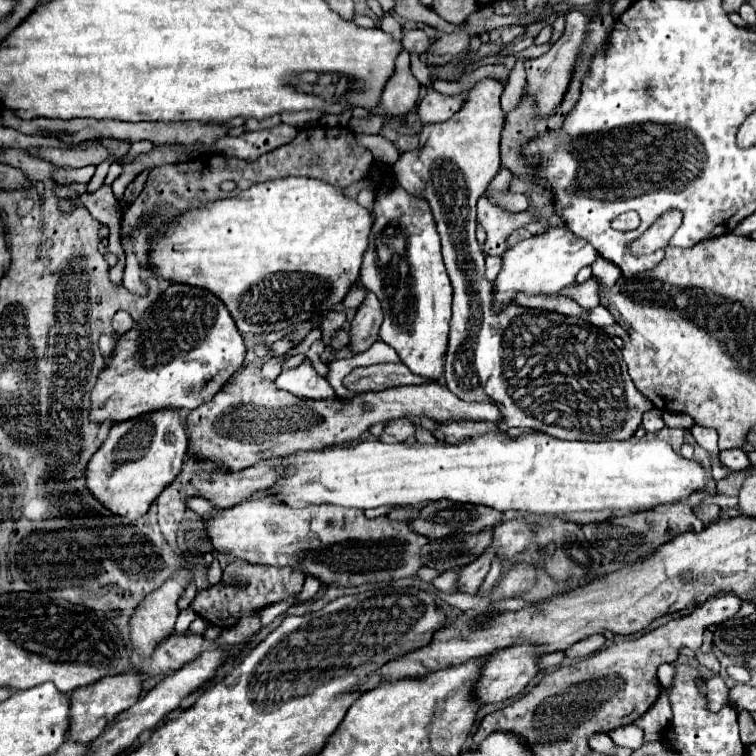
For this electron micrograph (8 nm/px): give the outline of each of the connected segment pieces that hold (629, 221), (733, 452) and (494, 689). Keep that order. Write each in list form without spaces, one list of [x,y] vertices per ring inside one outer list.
[[[622,213],[612,221],[612,227],[618,231],[632,231],[638,227],[638,223],[640,223],[638,213]]]
[[[726,449],[726,451],[720,451],[720,463],[726,465],[728,469],[732,469],[732,471],[744,471],[744,469],[750,467],[748,455],[742,449]]]
[[[514,645],[494,653],[482,669],[478,687],[474,687],[474,699],[480,705],[488,705],[518,695],[538,673],[538,659],[540,655],[534,653],[534,647],[526,645]]]

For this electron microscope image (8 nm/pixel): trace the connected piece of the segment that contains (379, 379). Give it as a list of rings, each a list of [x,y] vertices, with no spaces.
[[[378,363],[370,367],[356,367],[346,377],[346,387],[352,393],[364,391],[380,391],[386,387],[400,387],[400,385],[420,385],[426,379],[414,375],[404,363]]]

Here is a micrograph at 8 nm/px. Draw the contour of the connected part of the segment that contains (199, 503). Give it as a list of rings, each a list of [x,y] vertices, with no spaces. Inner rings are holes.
[[[201,497],[187,498],[186,505],[202,517],[210,514],[215,509],[214,505]]]

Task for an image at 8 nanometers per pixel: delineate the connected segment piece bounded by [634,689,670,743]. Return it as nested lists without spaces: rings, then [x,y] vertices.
[[[664,689],[658,697],[658,701],[638,719],[634,725],[638,725],[644,732],[644,743],[660,740],[664,730],[670,723],[670,701],[668,691]]]

